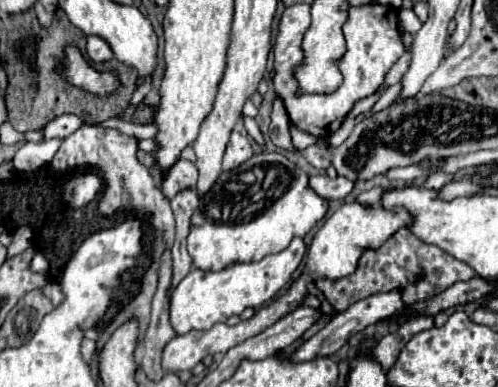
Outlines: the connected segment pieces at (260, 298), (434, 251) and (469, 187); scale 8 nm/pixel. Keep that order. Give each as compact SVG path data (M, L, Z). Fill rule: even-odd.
M293 238L291 244L277 254L269 254L253 264L233 264L221 272L191 270L171 294L171 326L175 334L187 334L191 330L209 330L217 322L227 322L229 316L241 314L245 308L255 308L271 300L279 288L287 284L291 274L301 264L305 244L301 238Z
M405 228L397 230L397 234L393 234L393 238L387 238L387 242L377 250L363 250L355 274L351 274L349 278L339 278L337 282L329 282L329 278L325 278L325 282L317 282L317 288L325 294L325 298L337 312L343 312L361 298L369 298L379 292L393 292L397 288L401 290L405 306L411 306L415 302L423 302L433 298L435 294L441 294L459 280L471 280L475 276L477 272L469 264L453 258L437 246L423 244Z
M463 180L463 182L451 182L451 184L443 186L443 188L439 190L439 196L445 198L445 200L453 200L453 198L457 198L457 196L471 196L471 194L475 194L477 190L479 190L477 184L473 184L473 182L469 182L469 180Z

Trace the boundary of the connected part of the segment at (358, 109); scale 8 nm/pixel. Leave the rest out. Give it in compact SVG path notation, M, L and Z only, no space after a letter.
M379 92L375 94L375 96L369 96L369 98L363 98L363 100L359 100L355 106L353 106L353 110L351 110L351 116L353 118L357 118L361 112L367 112L375 102L377 102L377 98L379 98Z

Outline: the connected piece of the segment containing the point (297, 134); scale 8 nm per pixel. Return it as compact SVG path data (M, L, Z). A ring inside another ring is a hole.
M291 126L291 140L293 140L293 146L297 150L305 150L307 146L311 146L311 144L317 142L317 138L313 134L305 134L303 130L297 130L295 126Z

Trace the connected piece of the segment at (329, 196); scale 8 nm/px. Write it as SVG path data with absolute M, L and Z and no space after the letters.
M311 176L309 188L315 190L325 200L337 200L337 198L345 198L351 192L353 182L347 178L341 178L341 176L333 178L333 180L327 176Z

